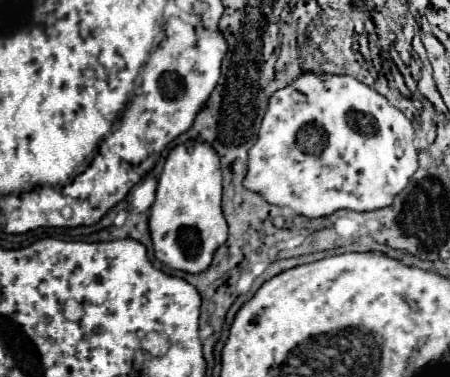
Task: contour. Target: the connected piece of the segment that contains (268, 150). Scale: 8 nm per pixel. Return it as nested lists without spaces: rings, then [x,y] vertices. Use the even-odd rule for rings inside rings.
[[[303,72],[291,84],[271,94],[257,142],[249,150],[243,186],[261,194],[269,204],[287,206],[305,218],[329,216],[343,208],[357,212],[379,210],[393,202],[417,170],[417,148],[413,140],[415,132],[405,114],[357,78],[337,74],[321,78],[313,72]],[[299,140],[307,140],[307,148]]]

